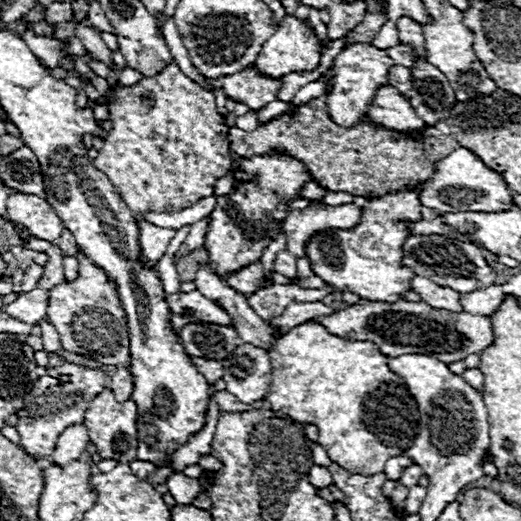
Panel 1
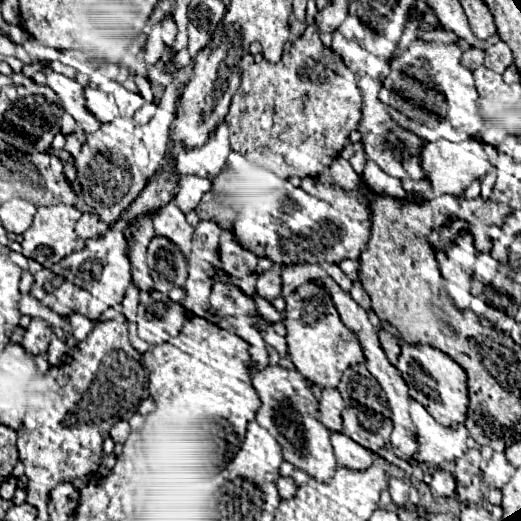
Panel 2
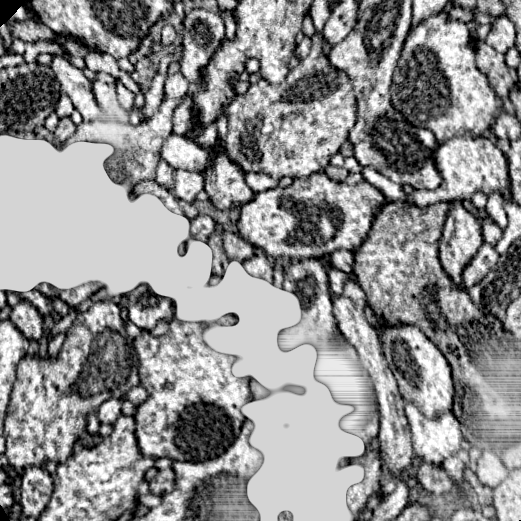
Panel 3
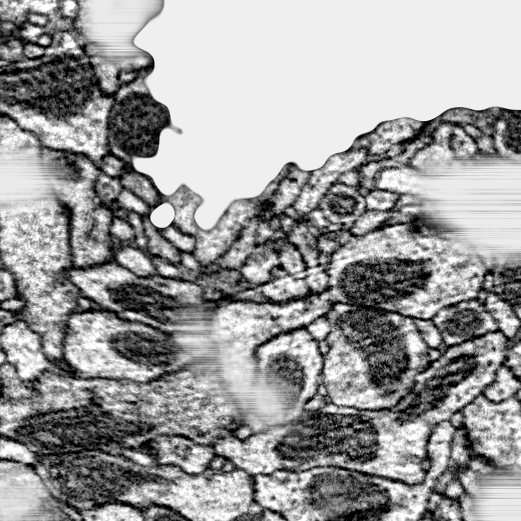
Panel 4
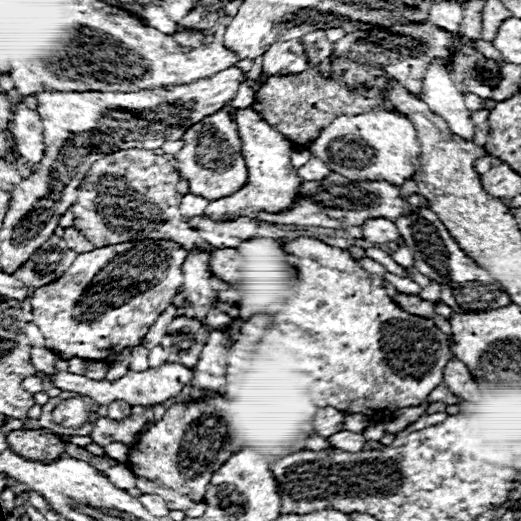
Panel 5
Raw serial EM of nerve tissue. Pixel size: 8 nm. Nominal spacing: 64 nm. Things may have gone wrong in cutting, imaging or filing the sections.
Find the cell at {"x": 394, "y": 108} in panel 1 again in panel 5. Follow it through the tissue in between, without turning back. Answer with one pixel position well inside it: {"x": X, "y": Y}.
{"x": 140, "y": 120}

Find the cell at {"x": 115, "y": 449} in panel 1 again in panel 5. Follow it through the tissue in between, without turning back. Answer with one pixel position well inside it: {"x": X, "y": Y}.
{"x": 173, "y": 462}

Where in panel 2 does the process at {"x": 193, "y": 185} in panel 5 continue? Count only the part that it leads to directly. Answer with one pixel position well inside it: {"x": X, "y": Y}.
{"x": 319, "y": 219}

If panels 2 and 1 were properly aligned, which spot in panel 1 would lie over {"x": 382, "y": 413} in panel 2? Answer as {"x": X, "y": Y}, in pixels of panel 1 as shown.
{"x": 453, "y": 249}

